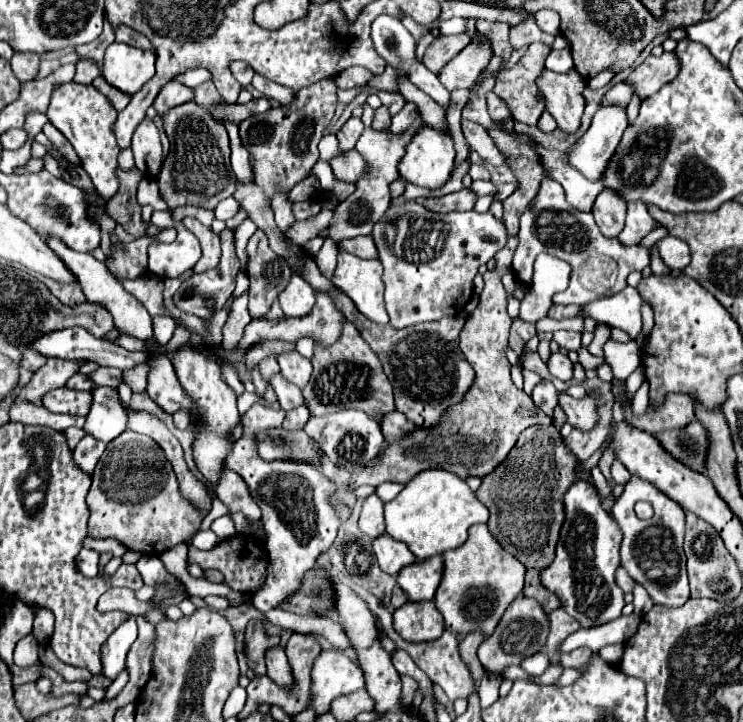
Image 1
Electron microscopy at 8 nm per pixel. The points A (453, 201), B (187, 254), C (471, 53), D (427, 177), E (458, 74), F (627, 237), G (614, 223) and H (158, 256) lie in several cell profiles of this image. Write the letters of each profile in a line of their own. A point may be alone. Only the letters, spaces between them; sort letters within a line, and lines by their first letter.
A
B H
C E
D
F
G

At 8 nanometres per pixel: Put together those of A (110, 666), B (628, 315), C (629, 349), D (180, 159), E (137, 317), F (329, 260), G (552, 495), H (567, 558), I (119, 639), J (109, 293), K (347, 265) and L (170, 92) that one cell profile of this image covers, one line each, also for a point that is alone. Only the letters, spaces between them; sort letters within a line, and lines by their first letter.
A I
B
C
D
E J
F
G
H
K
L

